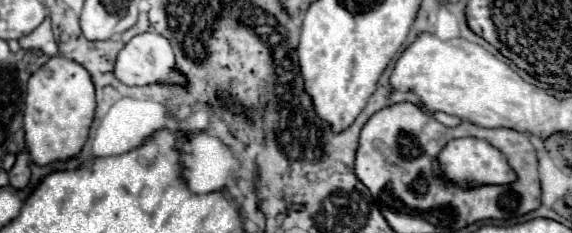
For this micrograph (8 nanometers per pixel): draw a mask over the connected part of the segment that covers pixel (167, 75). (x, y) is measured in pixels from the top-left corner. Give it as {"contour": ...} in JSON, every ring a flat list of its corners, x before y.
{"contour":[[146,32,146,34,134,36,118,54,114,72,116,72,118,80,128,86,148,86,152,82,154,84,176,84,182,88,188,86,186,74,176,68,176,60,174,60,174,52,172,52,170,42,156,32]]}

